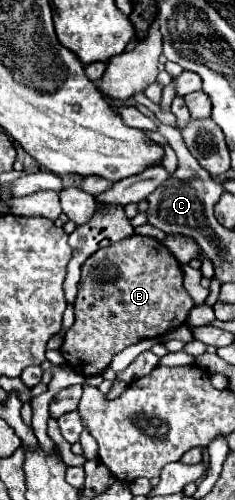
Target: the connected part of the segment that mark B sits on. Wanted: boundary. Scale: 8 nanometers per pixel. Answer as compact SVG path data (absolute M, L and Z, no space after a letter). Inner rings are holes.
M132 235L102 251L96 251L82 265L82 279L74 301L76 321L66 331L62 355L70 369L88 377L100 375L112 355L142 339L154 339L168 329L186 323L192 297L182 287L182 269L164 243L154 237ZM96 291L102 291L98 297Z

